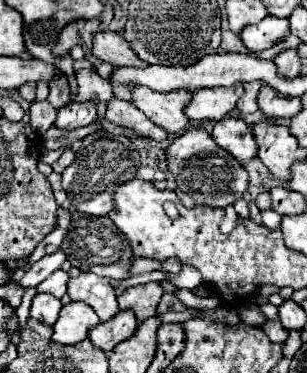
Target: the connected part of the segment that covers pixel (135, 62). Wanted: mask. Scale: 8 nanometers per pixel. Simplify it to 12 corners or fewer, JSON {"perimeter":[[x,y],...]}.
{"perimeter":[[123,35],[93,37],[91,53],[119,67],[145,67]]}

